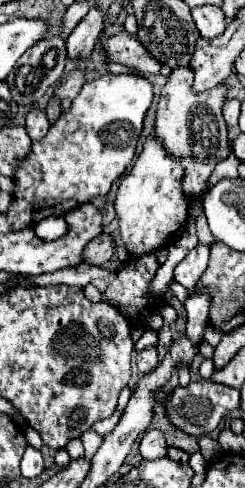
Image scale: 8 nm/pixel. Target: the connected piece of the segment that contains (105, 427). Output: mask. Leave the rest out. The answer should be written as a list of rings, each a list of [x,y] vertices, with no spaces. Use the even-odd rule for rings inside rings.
[[[115,411],[111,417],[107,417],[107,419],[101,419],[101,421],[97,421],[97,425],[93,425],[93,429],[103,437],[105,433],[109,433],[115,425],[117,425],[117,421],[119,421],[119,417],[121,417],[121,413],[119,411]]]

